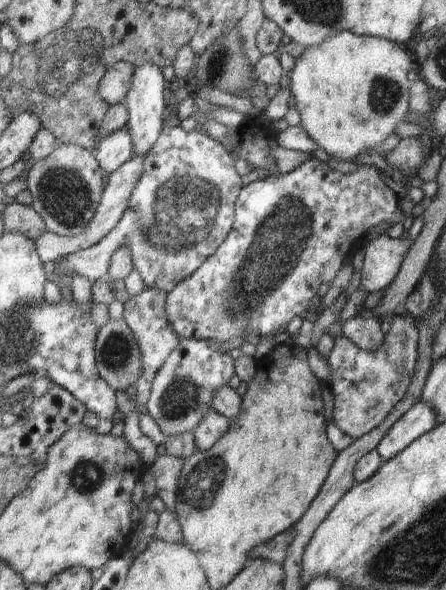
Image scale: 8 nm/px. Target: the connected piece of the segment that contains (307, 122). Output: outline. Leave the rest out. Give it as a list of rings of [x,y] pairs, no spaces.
[[[339,32],[327,40],[323,40],[321,44],[317,46],[309,46],[305,48],[304,52],[298,57],[295,58],[295,68],[291,70],[289,74],[290,77],[290,94],[293,95],[293,98],[296,100],[297,112],[301,118],[300,126],[303,126],[303,130],[309,134],[309,138],[321,148],[325,150],[327,154],[331,156],[335,155],[335,159],[338,160],[355,160],[359,154],[363,154],[365,150],[378,150],[378,145],[383,144],[391,134],[395,134],[395,126],[404,120],[407,110],[409,110],[409,88],[411,86],[411,81],[407,79],[407,73],[411,68],[415,67],[413,62],[409,59],[407,53],[405,53],[405,47],[400,46],[398,43],[385,38],[377,38],[367,35],[357,35],[353,32]]]

